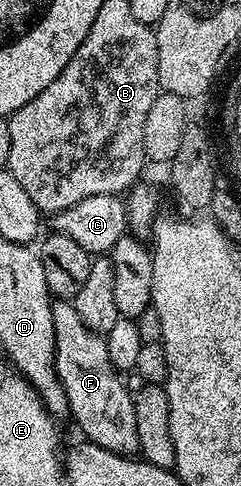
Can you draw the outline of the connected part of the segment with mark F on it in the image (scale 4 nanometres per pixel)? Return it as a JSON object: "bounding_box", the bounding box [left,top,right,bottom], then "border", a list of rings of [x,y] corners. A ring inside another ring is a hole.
{"bounding_box":[52,301,139,456],"border":[[[52,301],[53,328],[55,329],[55,371],[67,397],[70,417],[75,417],[86,441],[97,444],[109,452],[124,456],[139,454],[137,416],[133,416],[135,399],[132,391],[122,382],[120,371],[109,360],[109,348],[104,335],[88,328],[85,320],[77,316],[74,301]]]}

